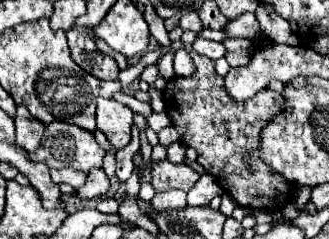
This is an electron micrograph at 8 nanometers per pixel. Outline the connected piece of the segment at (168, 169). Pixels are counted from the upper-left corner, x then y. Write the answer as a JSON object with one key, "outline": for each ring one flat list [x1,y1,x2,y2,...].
{"outline":[[159,161,151,163,151,185,155,191,169,191,169,189,181,189,189,191,199,179,199,173,193,171,189,165,175,165,171,161]]}

